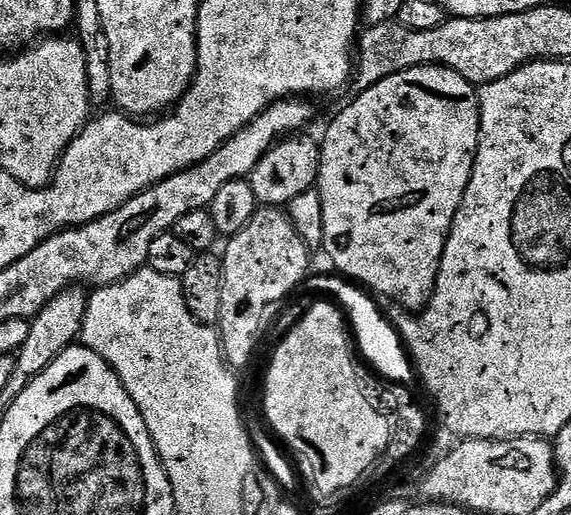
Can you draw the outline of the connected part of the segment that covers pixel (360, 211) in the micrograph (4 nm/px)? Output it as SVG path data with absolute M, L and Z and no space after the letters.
M396 73L371 87L360 90L356 95L358 97L350 105L343 106L334 115L333 122L325 129L325 138L320 138L319 141L319 164L315 188L318 196L321 197L321 245L329 256L330 263L338 269L335 270L342 278L364 287L378 298L386 297L397 305L403 304L404 301L416 303L428 283L433 257L437 254L441 237L445 234L445 228L451 219L451 211L455 211L455 203L467 179L469 163L473 156L473 140L477 134L475 97L455 79L442 73Z

